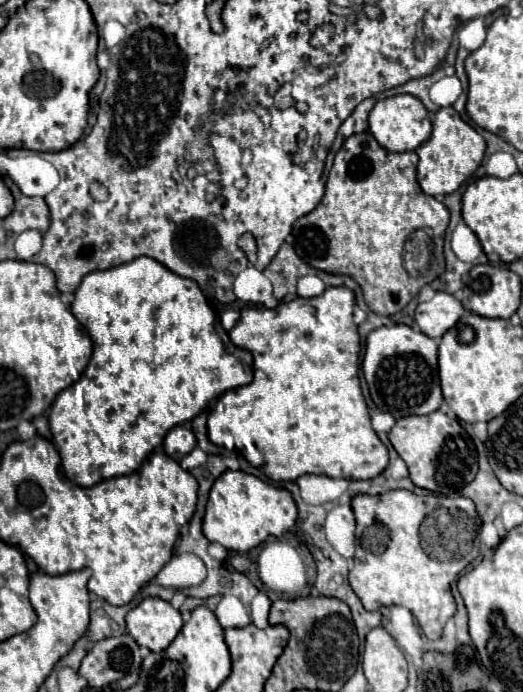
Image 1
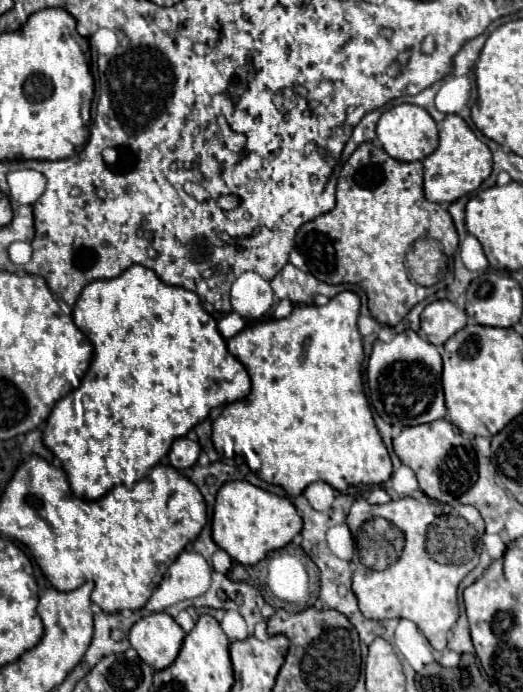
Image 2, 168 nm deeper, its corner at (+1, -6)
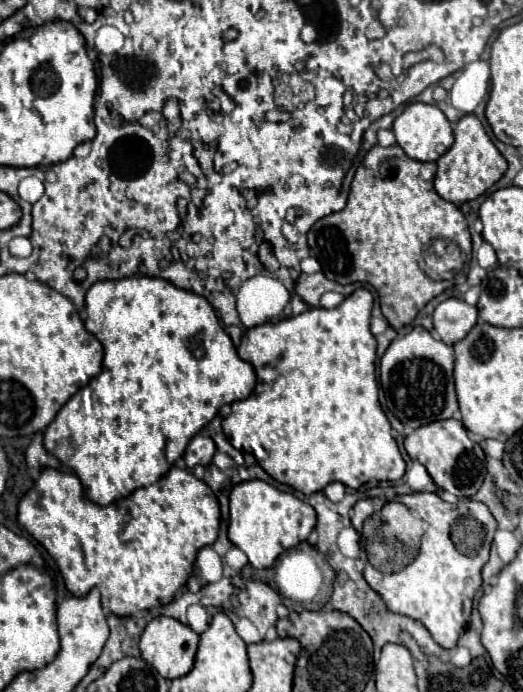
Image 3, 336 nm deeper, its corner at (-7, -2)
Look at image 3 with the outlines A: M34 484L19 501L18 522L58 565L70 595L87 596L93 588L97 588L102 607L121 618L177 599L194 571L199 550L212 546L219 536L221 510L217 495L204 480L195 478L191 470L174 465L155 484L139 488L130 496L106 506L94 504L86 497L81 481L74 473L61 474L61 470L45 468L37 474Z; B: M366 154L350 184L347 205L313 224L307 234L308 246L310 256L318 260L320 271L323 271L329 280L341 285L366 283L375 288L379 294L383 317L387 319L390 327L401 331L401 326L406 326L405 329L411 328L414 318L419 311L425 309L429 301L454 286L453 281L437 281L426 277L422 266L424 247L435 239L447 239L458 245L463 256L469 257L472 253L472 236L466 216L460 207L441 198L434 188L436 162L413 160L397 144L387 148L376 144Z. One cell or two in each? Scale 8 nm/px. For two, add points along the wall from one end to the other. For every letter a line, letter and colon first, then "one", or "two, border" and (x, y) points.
A: one
B: one

